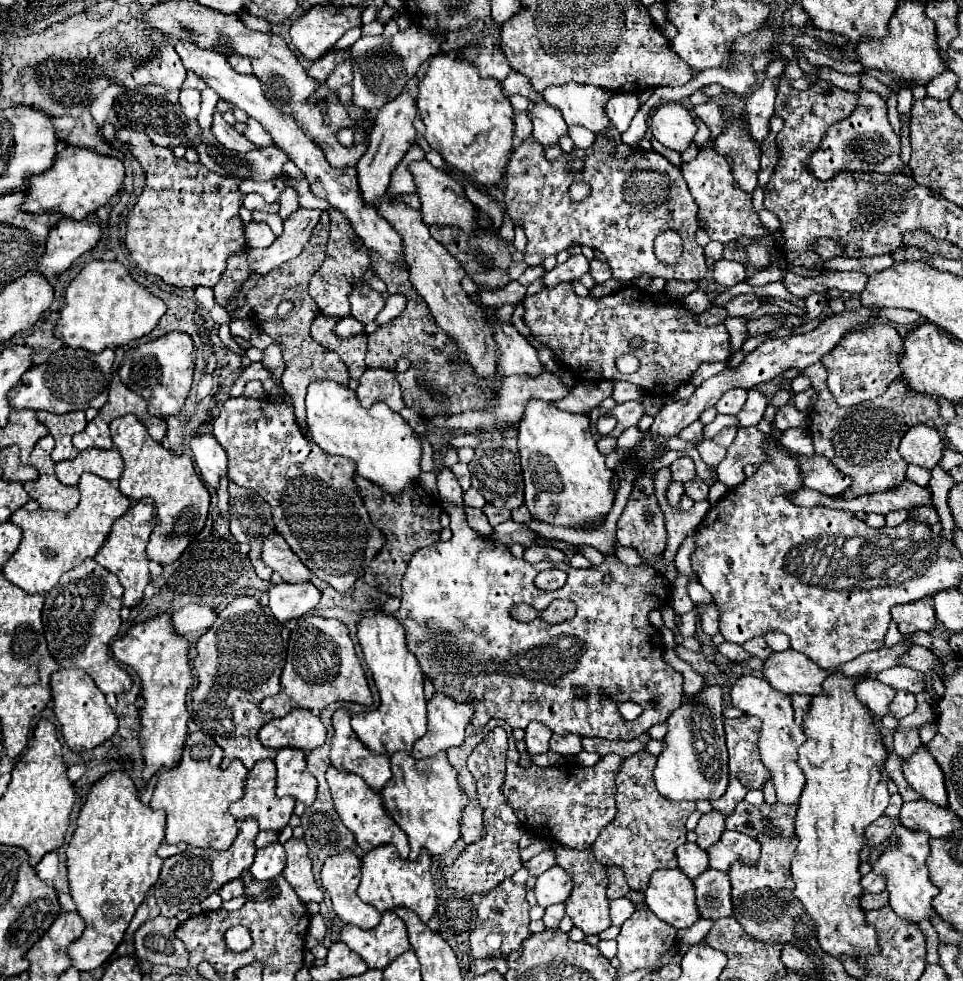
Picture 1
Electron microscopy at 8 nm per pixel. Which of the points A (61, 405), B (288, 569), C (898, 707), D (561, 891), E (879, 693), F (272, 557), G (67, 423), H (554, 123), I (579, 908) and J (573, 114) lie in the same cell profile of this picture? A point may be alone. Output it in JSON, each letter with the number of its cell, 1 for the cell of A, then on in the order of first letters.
{"A":1,"B":2,"C":3,"D":4,"E":5,"F":2,"G":6,"H":7,"I":8,"J":9}

